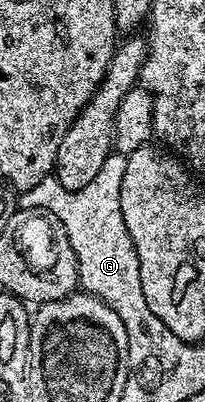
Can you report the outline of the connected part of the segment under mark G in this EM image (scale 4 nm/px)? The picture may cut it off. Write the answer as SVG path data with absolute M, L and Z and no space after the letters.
M112 153L108 155L105 165L101 165L101 173L97 173L97 177L93 177L93 181L79 191L63 195L58 179L48 177L27 192L31 194L31 199L47 199L47 203L51 203L51 212L65 225L75 255L79 258L82 286L100 299L106 299L121 317L129 337L127 379L137 381L139 385L139 381L145 383L157 369L157 349L161 349L161 343L177 343L183 339L174 335L159 320L157 313L149 309L149 301L145 301L145 293L141 289L137 249L121 211L121 177L125 177L126 164L126 154Z

